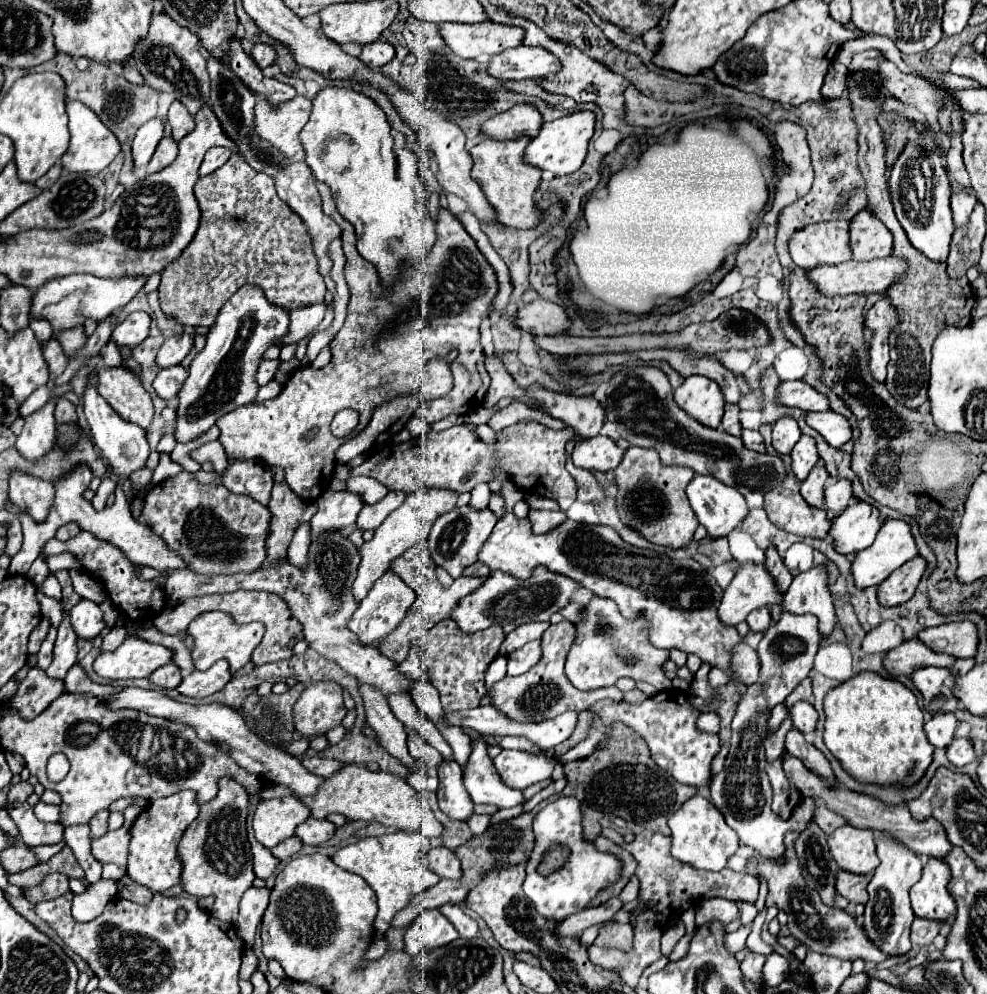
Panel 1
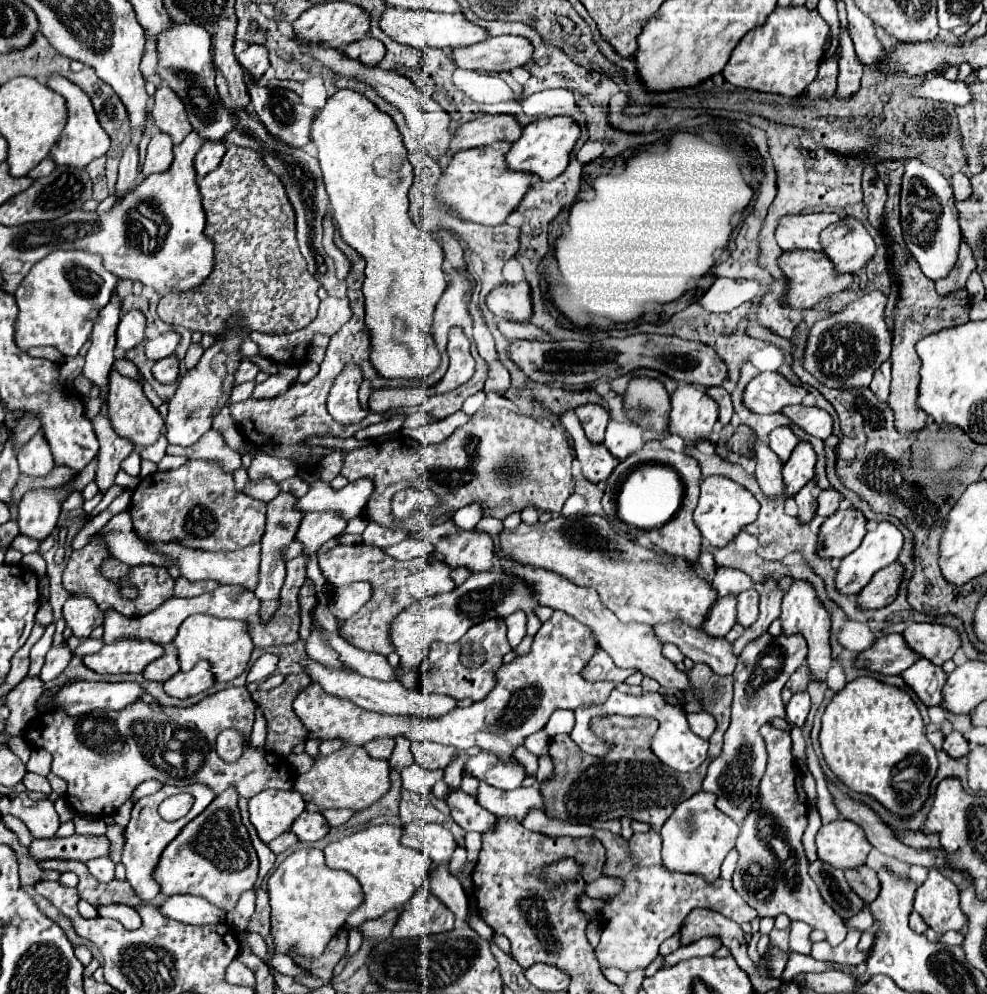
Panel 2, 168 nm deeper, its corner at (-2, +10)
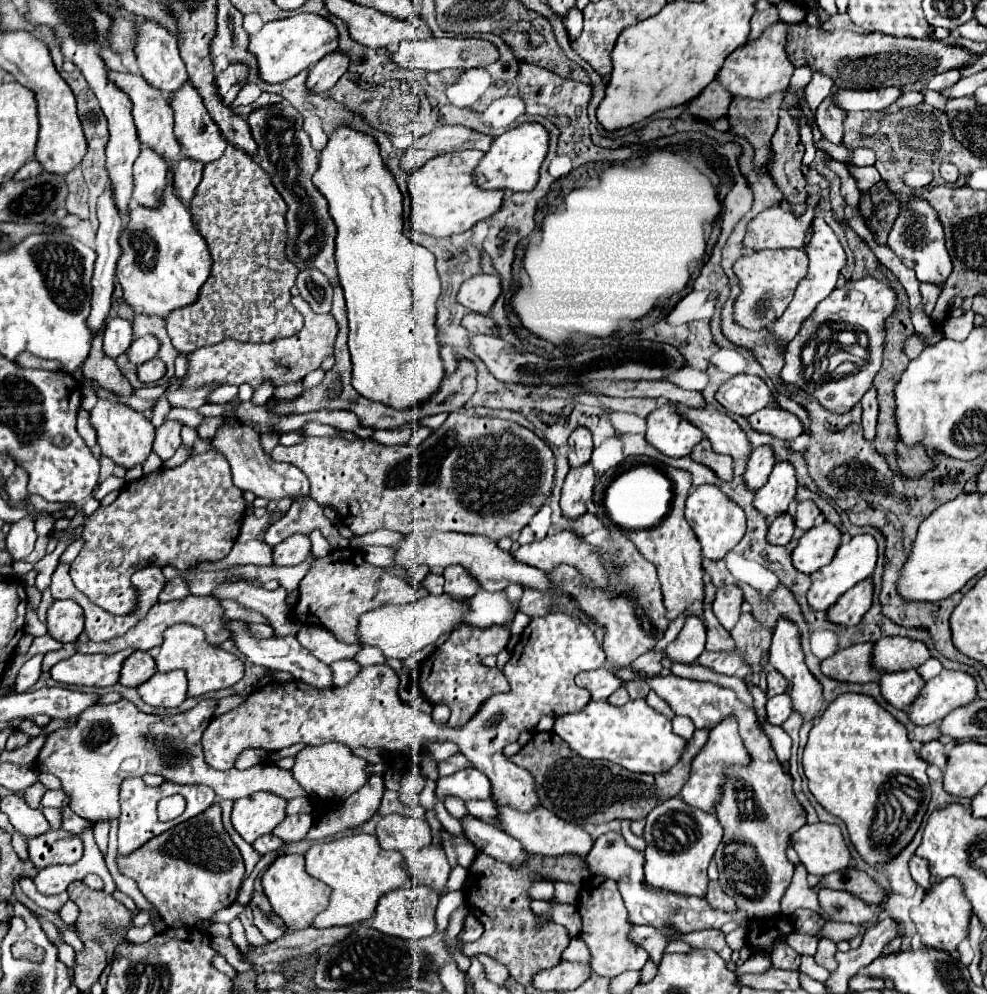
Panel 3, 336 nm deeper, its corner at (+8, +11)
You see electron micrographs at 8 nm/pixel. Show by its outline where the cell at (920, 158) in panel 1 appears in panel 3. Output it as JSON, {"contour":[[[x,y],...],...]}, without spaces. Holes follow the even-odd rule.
{"contour":[[[910,194],[908,202],[900,206],[898,216],[892,224],[890,236],[888,236],[888,246],[892,252],[910,268],[916,272],[916,278],[920,282],[934,282],[942,286],[952,272],[952,260],[948,256],[948,250],[944,246],[944,228],[938,220],[938,212],[930,206],[926,198]]]}

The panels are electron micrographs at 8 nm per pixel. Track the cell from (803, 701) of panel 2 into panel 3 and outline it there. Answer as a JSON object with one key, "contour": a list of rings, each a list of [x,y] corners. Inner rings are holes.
{"contour":[[[788,694],[768,698],[766,716],[772,724],[784,724],[790,714],[792,714],[792,698],[788,698]]]}

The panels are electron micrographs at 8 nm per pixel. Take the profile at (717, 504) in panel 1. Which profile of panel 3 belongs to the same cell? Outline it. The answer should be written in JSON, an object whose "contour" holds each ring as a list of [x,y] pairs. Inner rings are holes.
{"contour":[[[700,484],[690,490],[686,500],[686,520],[702,544],[702,554],[710,560],[724,558],[746,532],[744,510],[714,484]]]}

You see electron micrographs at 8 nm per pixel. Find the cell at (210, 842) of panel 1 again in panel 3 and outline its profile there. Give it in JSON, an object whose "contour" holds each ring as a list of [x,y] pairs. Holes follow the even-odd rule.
{"contour":[[[216,802],[210,806],[210,810],[204,810],[204,814],[198,814],[196,818],[174,826],[172,830],[156,836],[152,842],[146,842],[140,850],[136,850],[136,854],[130,854],[128,858],[118,858],[118,870],[138,884],[138,890],[146,896],[146,900],[156,908],[156,912],[168,926],[192,928],[196,924],[196,918],[206,920],[216,910],[234,904],[244,876],[244,860],[240,850],[224,830],[222,808]]]}

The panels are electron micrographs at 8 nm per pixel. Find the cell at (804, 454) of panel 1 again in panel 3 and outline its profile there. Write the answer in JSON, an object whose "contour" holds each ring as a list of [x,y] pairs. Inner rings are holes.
{"contour":[[[776,462],[772,474],[768,476],[768,482],[760,490],[756,490],[754,506],[766,518],[770,518],[772,514],[782,514],[794,500],[796,486],[796,468],[792,466],[792,462]]]}

